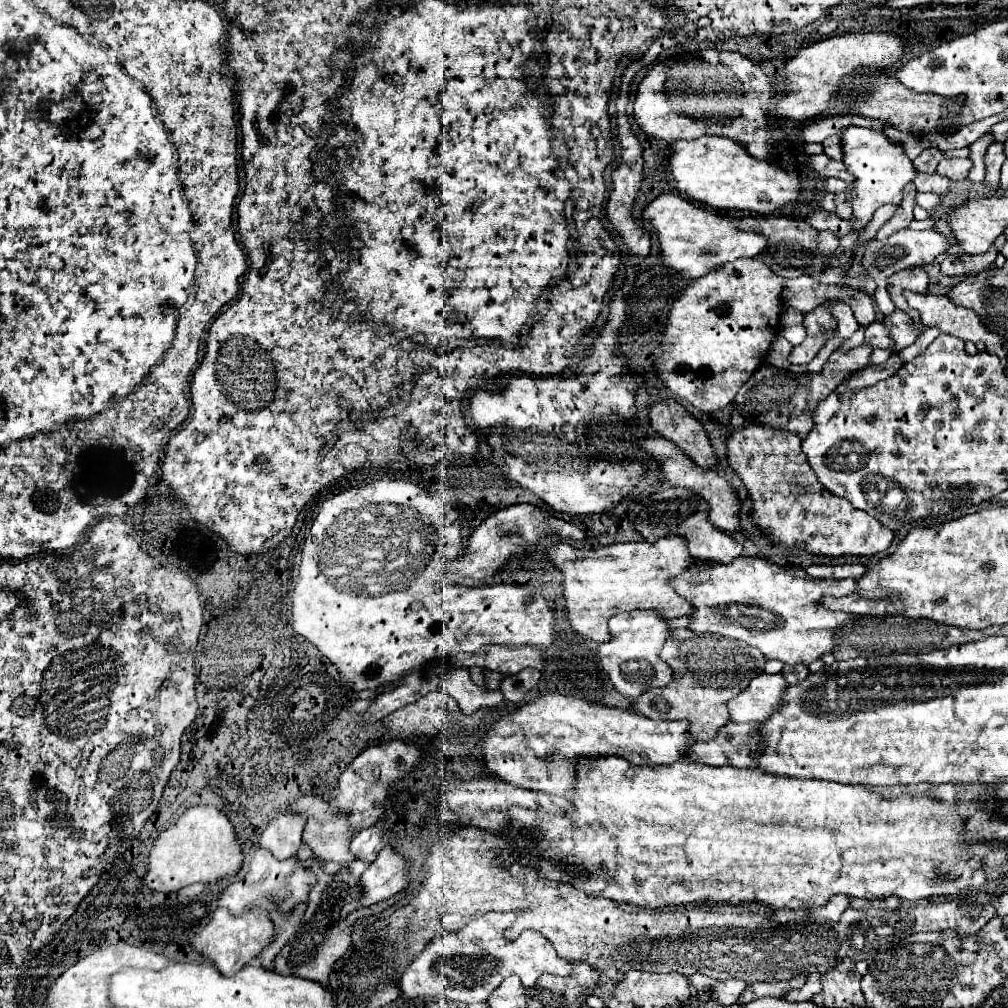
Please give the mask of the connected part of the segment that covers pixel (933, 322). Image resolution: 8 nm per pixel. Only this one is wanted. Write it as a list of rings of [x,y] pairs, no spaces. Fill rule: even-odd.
[[[904,292],[904,298],[910,308],[920,312],[924,326],[940,328],[940,332],[956,336],[964,342],[982,342],[986,344],[986,348],[1000,342],[1000,336],[988,332],[974,310],[956,306],[946,296]]]

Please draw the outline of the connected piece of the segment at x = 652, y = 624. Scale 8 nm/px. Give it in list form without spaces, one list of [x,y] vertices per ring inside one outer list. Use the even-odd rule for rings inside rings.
[[[656,610],[620,612],[608,620],[608,626],[612,638],[600,644],[598,652],[600,652],[602,670],[618,692],[622,692],[628,698],[638,698],[648,688],[664,688],[670,684],[672,670],[658,656],[670,628],[662,618],[656,616]]]

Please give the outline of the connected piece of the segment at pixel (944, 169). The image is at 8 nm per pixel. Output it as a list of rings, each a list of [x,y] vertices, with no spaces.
[[[944,158],[938,164],[938,174],[946,176],[950,180],[964,180],[968,176],[968,170],[972,166],[970,158]]]

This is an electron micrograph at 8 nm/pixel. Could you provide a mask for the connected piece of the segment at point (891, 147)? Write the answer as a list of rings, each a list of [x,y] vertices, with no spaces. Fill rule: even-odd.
[[[848,126],[840,132],[840,144],[844,150],[844,166],[850,176],[854,176],[854,182],[850,182],[846,196],[852,206],[852,230],[862,230],[874,212],[884,204],[898,206],[902,200],[902,190],[908,182],[914,180],[916,168],[912,160],[906,156],[902,142],[894,142],[888,138],[882,130],[870,130],[870,128],[858,128]],[[856,194],[856,198],[854,198]]]

